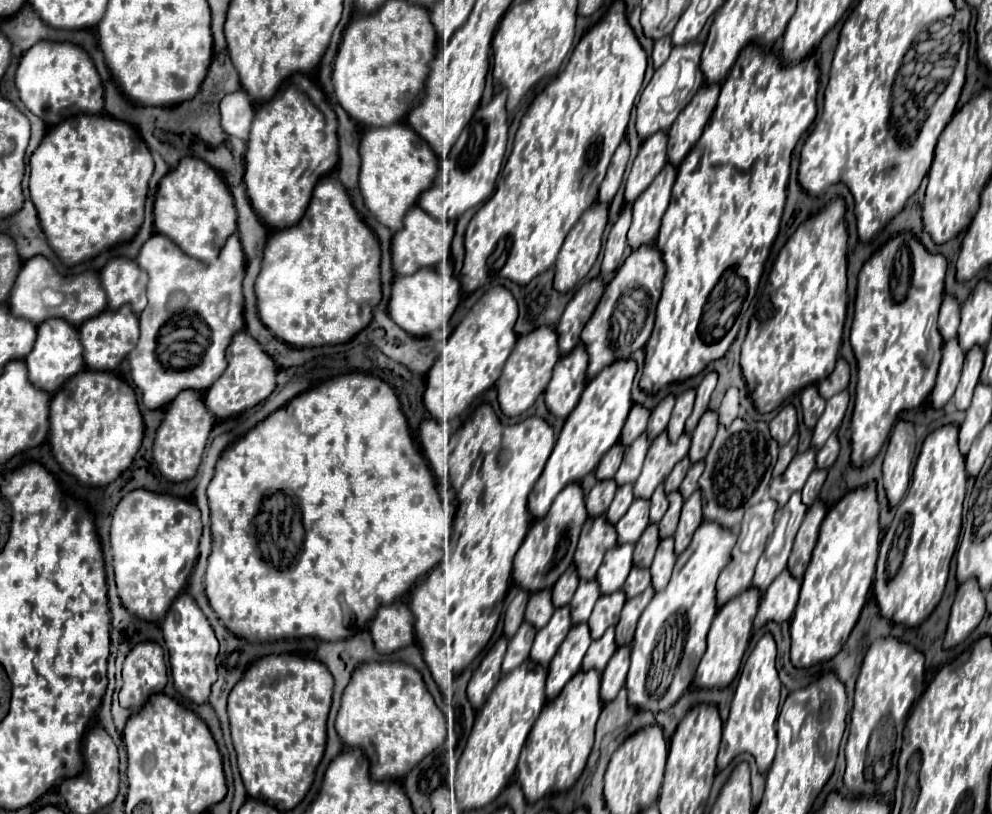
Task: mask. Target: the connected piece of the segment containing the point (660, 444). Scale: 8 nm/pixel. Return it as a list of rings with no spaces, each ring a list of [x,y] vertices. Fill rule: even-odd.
[[[661,432],[657,438],[651,440],[643,470],[635,482],[637,498],[651,498],[653,490],[669,476],[673,466],[683,456],[687,456],[689,442],[691,442],[691,436],[687,432],[683,432],[675,444],[667,438],[667,432]]]

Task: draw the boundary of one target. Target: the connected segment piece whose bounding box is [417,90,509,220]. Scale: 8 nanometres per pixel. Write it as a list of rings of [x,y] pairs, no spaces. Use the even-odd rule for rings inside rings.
[[[505,90],[497,92],[493,100],[485,106],[479,106],[467,124],[467,130],[461,132],[447,160],[441,162],[437,170],[437,178],[433,180],[433,188],[427,188],[417,206],[425,210],[429,216],[437,220],[457,220],[465,210],[481,204],[493,194],[497,174],[501,170],[501,162],[507,146],[507,110],[505,110]]]

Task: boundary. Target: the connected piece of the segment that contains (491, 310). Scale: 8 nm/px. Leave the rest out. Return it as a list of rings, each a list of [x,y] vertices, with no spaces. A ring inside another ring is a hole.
[[[503,286],[489,288],[475,302],[475,306],[467,310],[465,318],[445,340],[437,360],[427,372],[427,390],[423,402],[431,418],[439,422],[453,420],[455,416],[463,414],[479,394],[483,394],[487,388],[495,384],[503,370],[505,358],[511,354],[517,340],[517,334],[513,330],[515,320],[517,302],[513,294]]]

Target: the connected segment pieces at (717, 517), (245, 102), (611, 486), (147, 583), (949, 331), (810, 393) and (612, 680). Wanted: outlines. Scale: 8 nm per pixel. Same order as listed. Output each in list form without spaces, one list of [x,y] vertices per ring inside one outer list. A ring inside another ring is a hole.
[[[739,416],[729,428],[719,424],[717,436],[705,456],[705,470],[699,478],[703,492],[703,518],[725,528],[737,528],[745,510],[761,502],[771,480],[777,452],[779,446],[771,438],[767,422],[747,422]]]
[[[243,88],[227,94],[221,100],[221,124],[223,124],[223,130],[231,136],[247,140],[253,114],[255,110]]]
[[[599,480],[593,490],[589,492],[587,496],[587,512],[589,516],[597,516],[597,514],[605,514],[611,500],[613,500],[613,494],[615,494],[615,480]]]
[[[145,488],[127,492],[117,504],[111,522],[113,568],[123,606],[149,622],[163,618],[169,602],[185,588],[197,562],[199,538],[201,512],[193,502]]]
[[[945,294],[941,310],[939,310],[939,332],[943,340],[955,338],[959,326],[959,304],[953,294]]]
[[[809,384],[801,390],[801,406],[803,406],[803,422],[807,428],[813,428],[821,410],[825,410],[825,398],[817,392],[815,384]]]
[[[619,646],[615,650],[613,658],[609,660],[607,668],[603,670],[603,676],[601,676],[601,698],[603,698],[603,702],[613,700],[617,696],[617,692],[621,690],[621,686],[625,684],[627,670],[629,670],[629,654],[631,654],[629,646]]]

